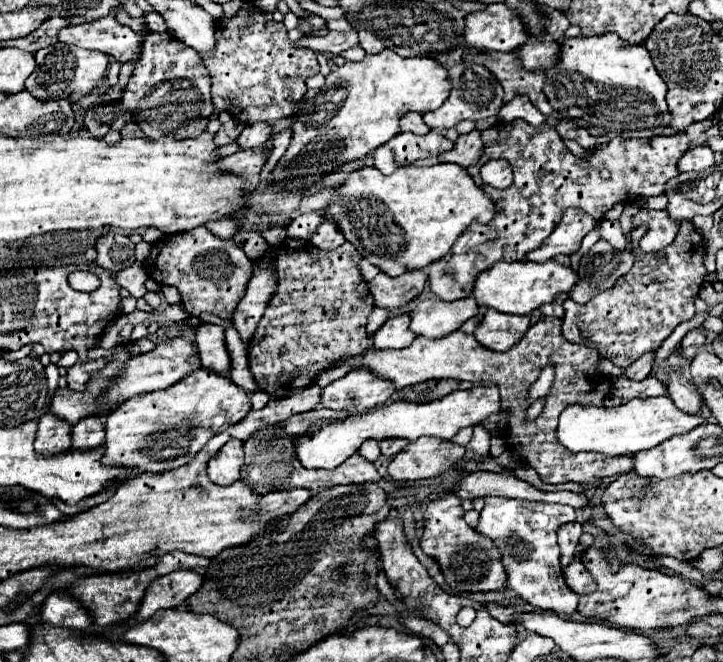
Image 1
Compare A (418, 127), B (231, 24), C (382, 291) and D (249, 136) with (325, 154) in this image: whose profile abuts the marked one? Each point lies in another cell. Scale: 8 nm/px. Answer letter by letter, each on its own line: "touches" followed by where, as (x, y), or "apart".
A: touches (405, 115)
B: touches (298, 107)
C: apart
D: apart

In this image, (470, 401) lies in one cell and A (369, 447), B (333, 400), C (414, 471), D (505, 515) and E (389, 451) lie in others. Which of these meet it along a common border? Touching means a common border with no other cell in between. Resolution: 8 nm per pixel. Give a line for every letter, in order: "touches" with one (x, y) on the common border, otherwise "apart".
A: touches (366, 440)
B: touches (370, 408)
C: touches (432, 436)
D: apart
E: touches (396, 437)

